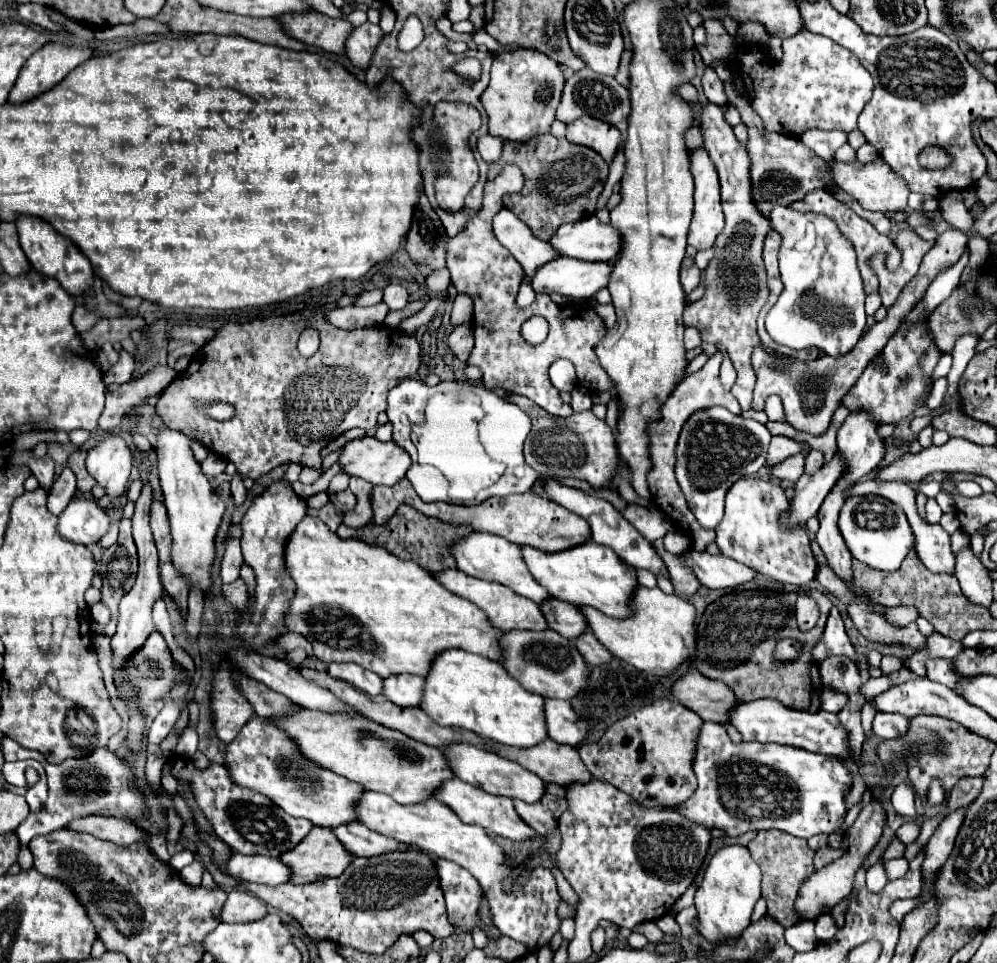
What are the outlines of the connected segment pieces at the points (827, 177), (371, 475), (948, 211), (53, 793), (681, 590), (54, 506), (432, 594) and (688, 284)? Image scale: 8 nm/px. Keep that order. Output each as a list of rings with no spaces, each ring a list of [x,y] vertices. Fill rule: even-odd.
[[[734,80],[726,82],[726,96],[728,104],[732,104],[740,116],[742,122],[748,126],[748,154],[752,160],[752,196],[756,198],[756,204],[760,204],[760,210],[764,214],[770,214],[772,206],[776,204],[790,204],[798,198],[804,198],[804,194],[812,192],[814,188],[832,188],[832,168],[828,166],[824,158],[818,158],[810,148],[802,144],[800,138],[786,136],[786,134],[774,134],[768,132],[762,124],[762,118],[754,114],[754,108],[744,100],[744,86],[734,84]]]
[[[362,436],[346,444],[338,462],[352,476],[360,476],[372,484],[392,486],[406,476],[412,460],[394,440],[380,442],[374,436]]]
[[[950,190],[940,198],[940,212],[942,212],[942,218],[958,230],[970,232],[974,228],[974,218],[968,214],[962,192],[958,190]]]
[[[96,748],[92,754],[84,758],[68,758],[60,764],[48,764],[44,762],[46,774],[48,774],[48,802],[44,804],[44,810],[40,814],[30,814],[16,830],[22,846],[28,846],[28,842],[38,834],[50,834],[54,830],[64,828],[74,818],[86,818],[86,816],[112,816],[122,820],[142,820],[148,816],[148,804],[146,794],[136,788],[136,774],[134,766],[118,758],[116,752],[108,748]]]
[[[668,566],[668,572],[670,572],[670,578],[672,578],[672,586],[674,586],[674,594],[686,598],[690,594],[694,594],[698,590],[698,582],[696,582],[696,576],[684,568],[684,566]]]
[[[64,468],[62,474],[54,482],[54,490],[48,494],[48,510],[56,516],[60,510],[64,510],[64,504],[68,504],[68,498],[76,494],[77,482],[74,472],[70,468]]]
[[[304,516],[298,526],[294,528],[294,532],[290,534],[288,538],[288,544],[286,544],[286,552],[284,552],[284,558],[286,558],[286,572],[290,574],[290,578],[294,580],[296,584],[296,594],[294,598],[290,600],[290,610],[288,614],[284,616],[284,622],[286,622],[286,628],[290,632],[298,632],[302,634],[304,638],[308,638],[308,642],[314,646],[314,654],[316,658],[320,658],[322,662],[354,662],[354,664],[360,664],[362,668],[366,670],[372,670],[376,672],[380,678],[386,678],[390,674],[416,674],[416,676],[424,676],[428,672],[428,666],[432,662],[432,658],[440,652],[440,650],[448,650],[448,648],[460,648],[460,650],[466,650],[466,652],[474,652],[474,654],[480,654],[480,656],[486,656],[486,658],[494,658],[494,660],[500,660],[500,650],[498,650],[498,636],[500,636],[500,630],[494,628],[486,614],[476,608],[472,602],[452,594],[450,590],[442,588],[432,576],[428,570],[420,568],[418,564],[414,562],[404,562],[400,558],[396,558],[394,554],[390,554],[388,550],[380,548],[380,546],[370,546],[362,540],[342,540],[338,534],[330,532],[328,526],[316,518],[316,516]]]
[[[686,256],[682,262],[682,270],[680,270],[680,282],[682,282],[682,288],[686,294],[690,294],[700,284],[700,274],[702,274],[702,270],[694,264],[694,260],[690,256]]]

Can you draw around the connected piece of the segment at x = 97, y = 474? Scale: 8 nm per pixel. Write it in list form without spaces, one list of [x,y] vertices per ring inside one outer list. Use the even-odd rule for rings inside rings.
[[[120,436],[100,440],[88,450],[88,474],[106,490],[108,498],[118,498],[128,490],[132,454]]]

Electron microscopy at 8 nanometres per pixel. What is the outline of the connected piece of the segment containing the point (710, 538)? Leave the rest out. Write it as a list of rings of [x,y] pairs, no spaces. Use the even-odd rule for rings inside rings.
[[[722,354],[710,356],[708,362],[696,374],[692,374],[692,376],[684,378],[682,382],[678,382],[676,388],[674,388],[674,392],[662,404],[660,418],[654,420],[652,424],[648,424],[648,428],[646,428],[646,434],[648,434],[648,454],[650,454],[650,460],[652,460],[652,468],[650,468],[650,472],[648,472],[646,478],[648,478],[652,500],[690,538],[694,550],[704,550],[704,546],[710,544],[710,542],[714,542],[716,536],[714,536],[714,530],[704,530],[696,522],[696,518],[692,518],[692,512],[688,510],[688,504],[684,502],[684,494],[682,494],[682,490],[680,490],[680,486],[676,482],[676,476],[674,476],[676,444],[678,444],[678,436],[680,436],[682,426],[686,424],[686,420],[696,410],[704,410],[704,408],[710,408],[710,406],[728,406],[728,410],[734,412],[734,414],[740,414],[742,412],[738,400],[728,390],[724,390],[722,384],[720,384],[720,380],[718,380],[720,364],[722,364]]]

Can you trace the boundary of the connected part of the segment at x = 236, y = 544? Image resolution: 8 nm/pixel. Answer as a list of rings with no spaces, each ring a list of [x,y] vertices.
[[[232,526],[230,528],[230,534],[232,534],[232,540],[228,542],[224,560],[220,564],[220,578],[222,578],[224,584],[238,580],[238,570],[240,570],[240,564],[242,564],[242,554],[240,554],[240,528],[238,526]]]

